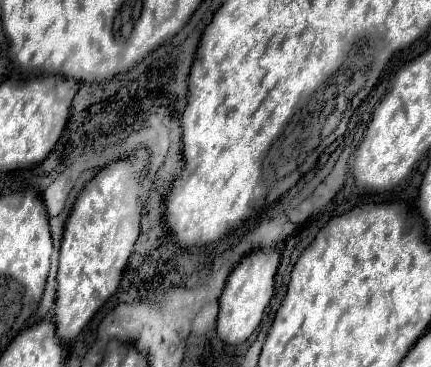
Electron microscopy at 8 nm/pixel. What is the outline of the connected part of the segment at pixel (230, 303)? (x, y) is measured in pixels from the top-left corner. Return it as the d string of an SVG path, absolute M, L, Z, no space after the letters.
M255 251L241 259L241 263L233 269L233 273L227 279L227 285L223 289L223 295L219 297L219 317L217 317L217 335L221 341L229 345L245 343L257 325L263 319L265 307L271 301L273 295L273 283L275 273L279 267L281 253L279 251Z

